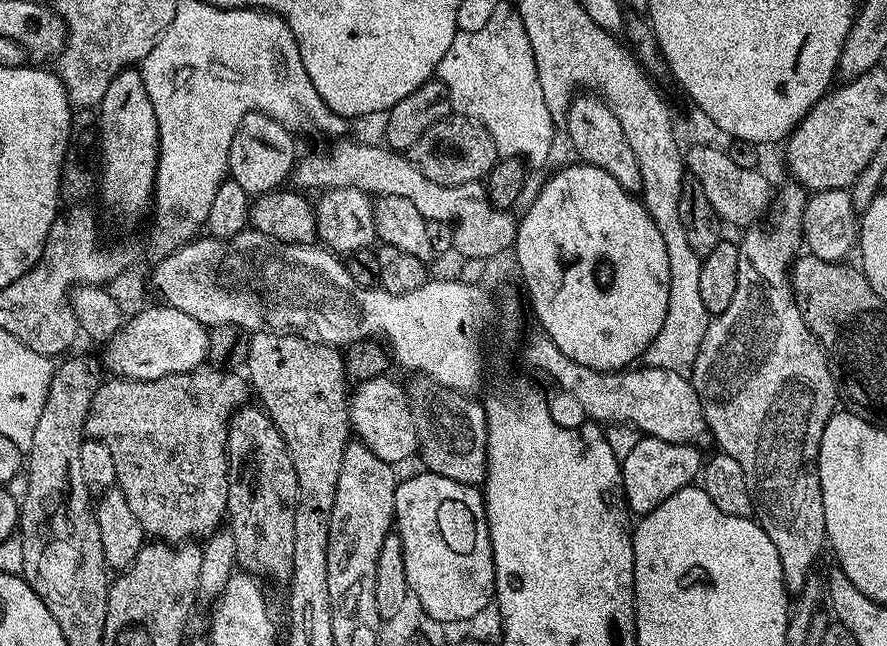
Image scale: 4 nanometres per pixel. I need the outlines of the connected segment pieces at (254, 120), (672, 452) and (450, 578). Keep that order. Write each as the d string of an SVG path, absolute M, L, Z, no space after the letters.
M249 112L232 139L228 155L227 171L230 178L242 190L249 194L271 192L279 189L284 179L291 177L297 163L296 144L292 141L293 133L277 121L268 124L272 117L262 112Z
M645 435L628 453L622 456L622 492L636 514L653 512L666 498L695 481L702 463L700 452L691 443L678 446Z
M427 470L422 474L399 479L393 504L394 526L402 543L406 580L414 584L420 598L440 620L460 620L466 616L476 620L496 595L496 570L488 529L483 491L475 485L456 482Z

